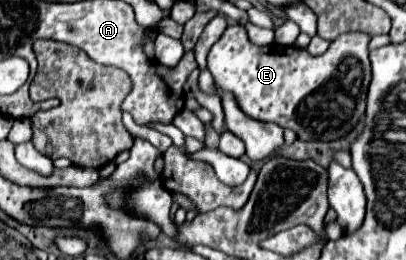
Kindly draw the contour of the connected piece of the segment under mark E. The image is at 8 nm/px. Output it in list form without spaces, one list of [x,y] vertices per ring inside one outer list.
[[[232,25],[212,45],[208,53],[208,71],[224,91],[230,91],[236,97],[240,109],[252,119],[270,121],[280,127],[288,127],[302,141],[334,141],[338,137],[344,137],[348,131],[352,131],[354,125],[364,117],[366,91],[372,77],[370,61],[368,61],[368,43],[370,43],[370,35],[366,33],[358,33],[358,31],[346,33],[336,37],[326,53],[312,57],[306,49],[284,47],[276,43],[258,47],[250,43],[246,29],[242,25]]]

